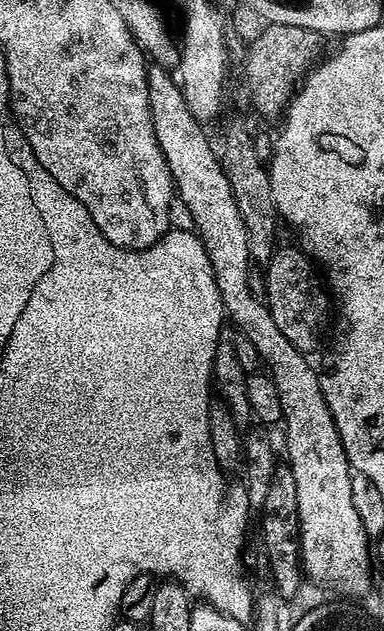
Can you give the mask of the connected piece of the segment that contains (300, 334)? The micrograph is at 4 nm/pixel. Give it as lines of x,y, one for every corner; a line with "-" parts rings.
295,246
281,248
274,253
265,268
265,301
275,324
286,335
288,341
300,352
313,354
325,336
328,322
329,325
331,322
331,298
330,295
328,298
324,279
309,254

